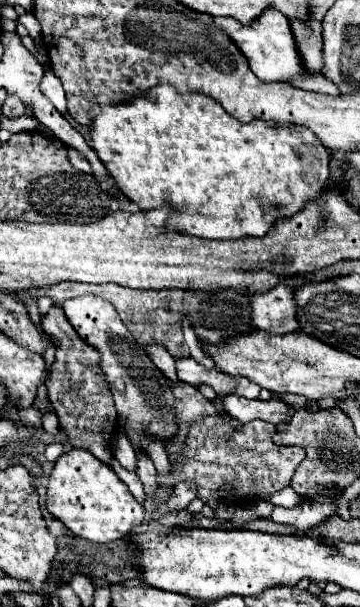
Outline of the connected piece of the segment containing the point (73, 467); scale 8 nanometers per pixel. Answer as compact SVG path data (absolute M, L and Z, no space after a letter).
M71 449L55 461L47 483L47 509L73 535L93 543L113 543L145 521L145 509L115 471L83 449Z

